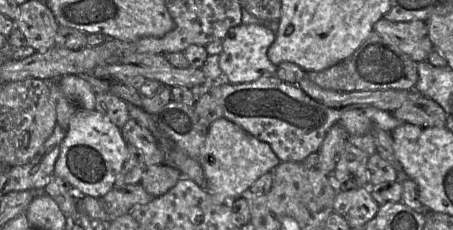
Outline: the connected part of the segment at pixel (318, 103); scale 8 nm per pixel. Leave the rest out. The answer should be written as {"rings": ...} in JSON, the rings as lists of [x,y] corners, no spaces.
{"rings":[[[283,62],[277,66],[275,75],[262,76],[253,82],[232,84],[225,80],[206,81],[194,87],[208,90],[221,105],[223,117],[268,143],[280,161],[290,162],[302,162],[311,153],[318,152],[328,130],[344,112],[366,106],[393,112],[405,103],[412,91],[328,90],[313,83],[306,71],[293,62]]]}

